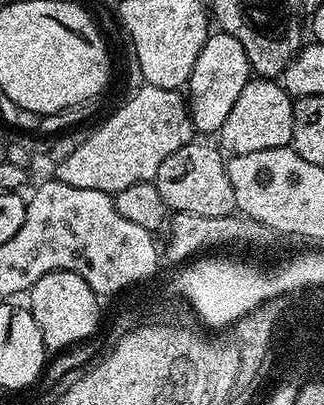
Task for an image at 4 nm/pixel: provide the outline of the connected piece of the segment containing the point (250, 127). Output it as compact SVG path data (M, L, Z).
M249 79L220 128L220 147L229 156L255 154L255 150L290 147L293 142L293 101L294 97L290 96L276 79Z

